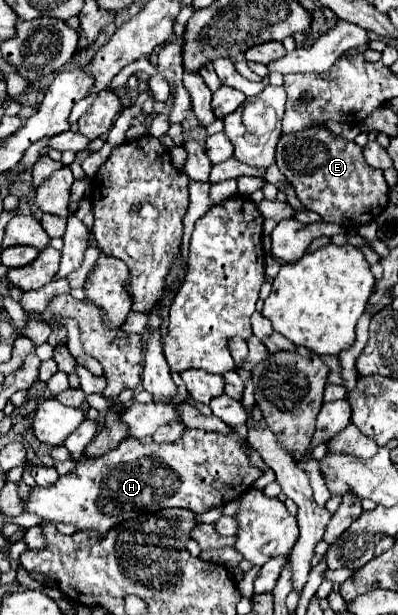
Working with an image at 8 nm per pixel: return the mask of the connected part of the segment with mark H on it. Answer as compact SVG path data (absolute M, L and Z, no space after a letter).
M186 429L184 439L178 439L176 443L154 443L150 437L146 439L126 437L114 451L92 461L82 459L72 473L62 475L54 485L32 487L30 497L22 501L24 511L36 513L38 517L50 523L62 521L76 525L76 529L80 531L98 531L98 533L106 533L116 523L124 521L126 515L148 513L152 503L160 503L160 509L180 507L192 513L206 513L214 507L222 507L232 499L238 499L264 473L264 469L250 465L250 457L244 445L246 441L236 433L202 431L202 429Z

